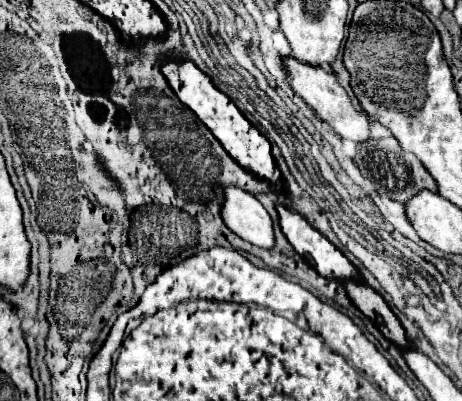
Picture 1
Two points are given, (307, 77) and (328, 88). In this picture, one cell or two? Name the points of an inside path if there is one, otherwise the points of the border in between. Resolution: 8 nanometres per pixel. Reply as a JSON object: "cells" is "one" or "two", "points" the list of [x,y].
{"cells":"one","points":[[318,80]]}

